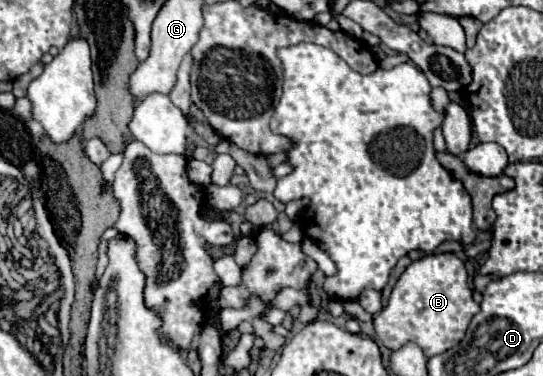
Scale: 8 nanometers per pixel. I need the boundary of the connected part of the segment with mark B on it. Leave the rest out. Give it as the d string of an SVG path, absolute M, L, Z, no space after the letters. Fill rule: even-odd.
M450 252L430 254L414 260L398 278L388 304L374 316L374 330L388 350L414 342L430 358L456 346L464 338L470 318L476 312L480 312L480 306L472 300L464 262Z

